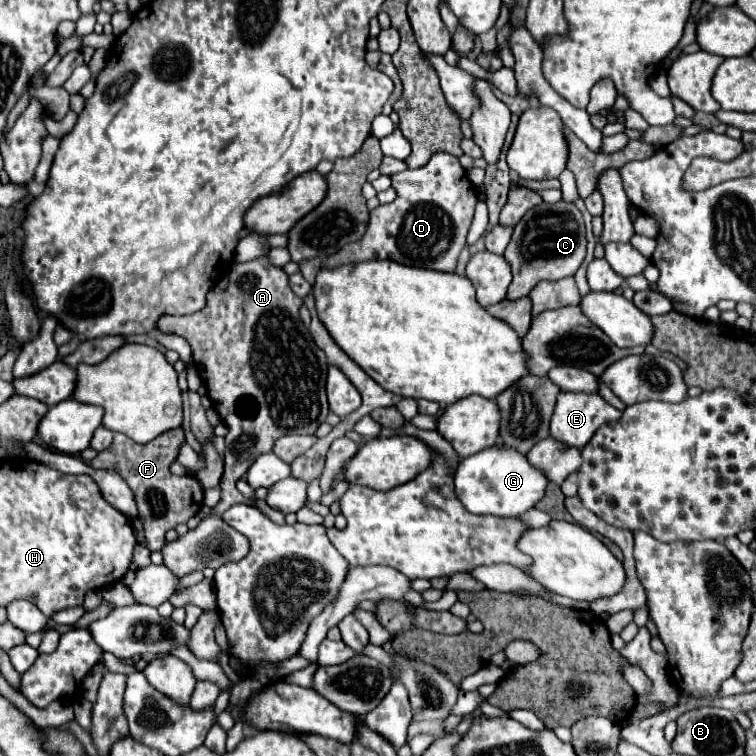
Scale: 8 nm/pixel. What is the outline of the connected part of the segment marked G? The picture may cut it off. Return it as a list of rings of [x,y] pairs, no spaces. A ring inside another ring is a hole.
[[[488,447],[458,463],[454,485],[456,485],[456,497],[470,513],[518,517],[528,509],[532,509],[536,501],[544,497],[548,479],[544,477],[544,473],[528,465],[526,455],[520,455],[508,447],[502,447],[502,449]]]

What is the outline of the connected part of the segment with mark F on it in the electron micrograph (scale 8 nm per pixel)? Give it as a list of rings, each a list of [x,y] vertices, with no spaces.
[[[180,427],[160,433],[154,441],[146,445],[138,445],[130,437],[122,433],[114,433],[112,445],[100,451],[90,461],[92,469],[116,471],[134,491],[138,505],[138,519],[144,525],[144,535],[150,551],[162,549],[166,543],[164,533],[168,529],[174,529],[178,524],[186,523],[202,507],[202,485],[194,477],[174,477],[168,469],[170,463],[176,459],[182,441],[184,441],[184,431]]]

